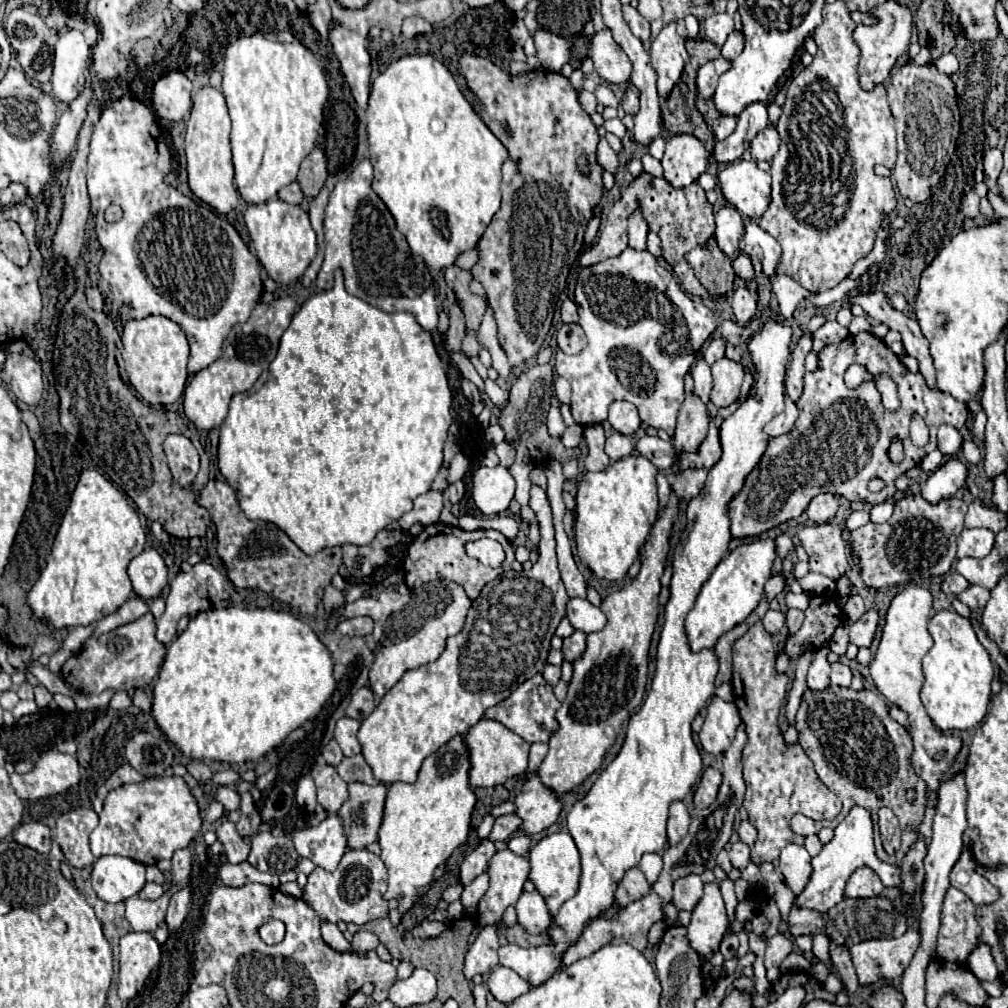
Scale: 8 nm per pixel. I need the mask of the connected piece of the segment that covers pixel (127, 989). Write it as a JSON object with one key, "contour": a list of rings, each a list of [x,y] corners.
{"contour":[[[130,931],[120,939],[120,969],[118,969],[118,997],[128,1003],[133,999],[150,971],[160,963],[161,950],[152,933]]]}

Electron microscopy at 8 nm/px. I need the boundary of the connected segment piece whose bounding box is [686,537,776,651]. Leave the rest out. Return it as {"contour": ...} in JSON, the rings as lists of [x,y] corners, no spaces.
{"contour":[[[760,537],[752,543],[738,545],[730,551],[712,571],[702,585],[694,609],[686,617],[686,633],[692,651],[714,647],[718,637],[742,623],[760,603],[764,595],[764,583],[770,579],[772,563],[776,559],[776,541],[772,537]]]}

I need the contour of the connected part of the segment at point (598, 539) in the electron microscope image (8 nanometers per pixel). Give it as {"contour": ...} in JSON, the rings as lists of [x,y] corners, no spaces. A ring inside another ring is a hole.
{"contour":[[[630,455],[614,461],[600,473],[586,473],[582,477],[576,495],[576,551],[582,565],[588,567],[598,579],[622,579],[638,557],[658,513],[658,473],[658,467],[654,467],[646,457]]]}

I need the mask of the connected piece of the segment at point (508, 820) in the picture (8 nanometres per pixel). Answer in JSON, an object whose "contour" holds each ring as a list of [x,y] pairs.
{"contour":[[[516,813],[502,815],[502,817],[496,819],[496,823],[494,823],[488,839],[490,841],[506,841],[506,839],[510,839],[520,829],[520,825],[522,825],[522,819]]]}

